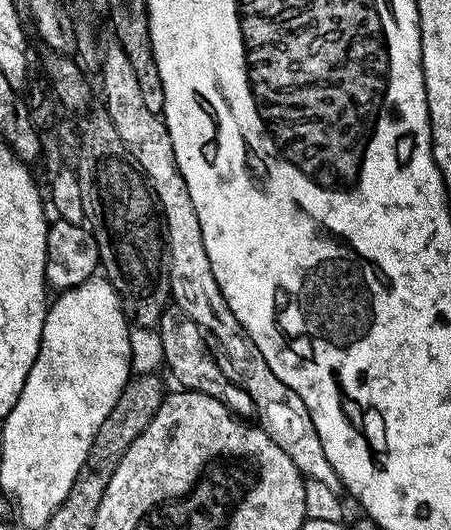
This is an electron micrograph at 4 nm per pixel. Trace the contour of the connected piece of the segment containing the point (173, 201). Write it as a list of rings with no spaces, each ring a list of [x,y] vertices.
[[[117,45],[104,50],[101,55],[101,72],[103,71],[103,103],[108,117],[117,125],[117,133],[121,133],[121,141],[133,153],[137,165],[146,175],[159,208],[163,211],[163,224],[167,227],[167,256],[171,272],[169,285],[174,306],[179,307],[204,332],[209,333],[212,340],[219,342],[219,347],[232,359],[230,370],[240,387],[244,387],[253,397],[258,422],[265,433],[289,453],[293,465],[307,479],[322,481],[329,489],[343,491],[343,482],[337,477],[333,465],[329,465],[329,457],[325,457],[325,449],[321,449],[321,437],[317,437],[317,429],[313,425],[313,417],[309,417],[309,409],[305,409],[305,401],[285,385],[269,369],[264,359],[257,357],[251,345],[251,338],[243,331],[242,325],[233,317],[221,289],[217,285],[217,277],[213,277],[213,269],[209,265],[209,253],[205,253],[205,237],[201,237],[201,221],[197,221],[197,209],[193,209],[193,197],[189,197],[189,189],[185,185],[185,177],[181,177],[179,166],[173,153],[173,141],[167,132],[160,116],[149,113],[145,100],[141,97],[141,88],[137,86],[137,77],[133,74],[133,65]]]

